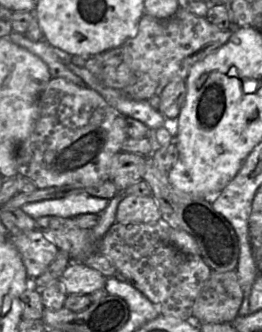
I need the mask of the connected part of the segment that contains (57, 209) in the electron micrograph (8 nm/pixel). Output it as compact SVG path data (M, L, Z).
M74 194L62 198L45 199L25 203L20 208L33 219L43 216L72 218L80 214L101 213L109 204L106 198L89 194Z

